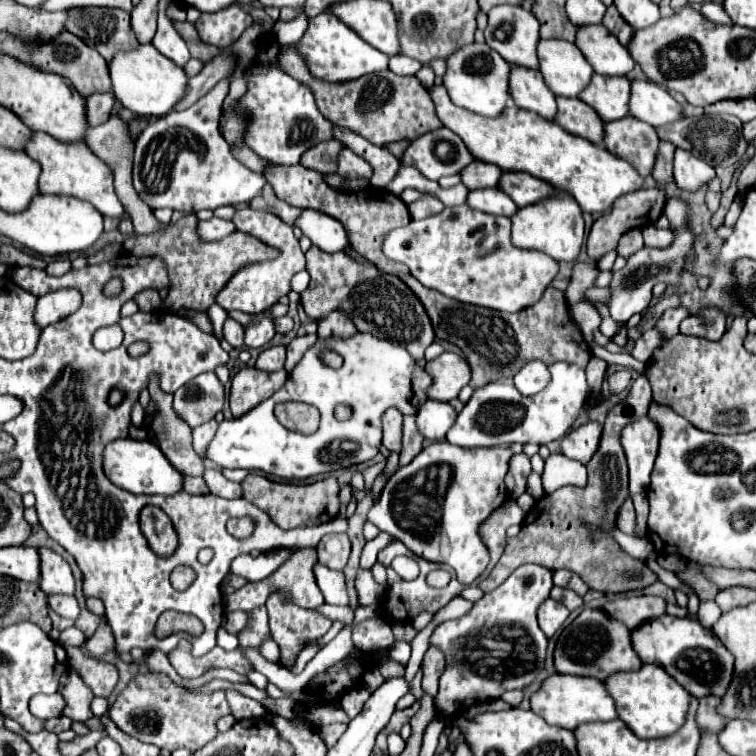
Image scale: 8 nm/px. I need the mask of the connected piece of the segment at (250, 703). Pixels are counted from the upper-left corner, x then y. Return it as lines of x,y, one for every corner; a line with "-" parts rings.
225,689
225,695
227,695
227,701
229,701
229,705
231,705
231,713
233,713
235,719
265,717
265,713
267,713
257,701
253,701
253,699
241,695
241,693
235,691
235,689

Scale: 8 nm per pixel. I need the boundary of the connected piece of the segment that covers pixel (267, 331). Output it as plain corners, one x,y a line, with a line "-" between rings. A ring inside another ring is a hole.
261,319
261,321
253,321
251,325
245,327
245,345
251,349
259,349
265,343
269,343
275,335
275,327
269,319

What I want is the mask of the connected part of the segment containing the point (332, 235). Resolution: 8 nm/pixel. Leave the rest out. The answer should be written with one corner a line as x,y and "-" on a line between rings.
301,209
301,215
297,217
295,227
299,227
301,233
311,239
313,245
317,245
327,253
343,251
343,247
349,243
343,225
321,211

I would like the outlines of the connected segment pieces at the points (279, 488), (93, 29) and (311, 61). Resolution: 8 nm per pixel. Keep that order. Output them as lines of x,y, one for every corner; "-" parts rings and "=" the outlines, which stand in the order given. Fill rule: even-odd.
249,473
241,481
241,487
243,487
243,499
253,501
261,511
267,511
267,515
275,525
285,525
285,527
319,525
321,521
327,523
335,519
339,511
339,485
335,477
321,479
313,485
283,485
283,483
273,483
263,475
-
289,487
295,487
295,489
289,489
=
85,7
81,11
67,11
69,23
65,23
65,29
77,37
81,37
89,47
95,47
107,61
121,49
133,49
137,47
137,37
131,31
129,13
121,9
99,9
99,7
=
321,13
309,19
309,27
305,35
299,39
299,43
295,45
295,49
307,63
309,73
313,77
331,81
331,83
345,83
345,81
359,79
361,75
383,71
387,69
387,63
389,63
389,57
385,53
365,43
355,31
345,27
345,23
341,23
335,15
329,15
329,13

